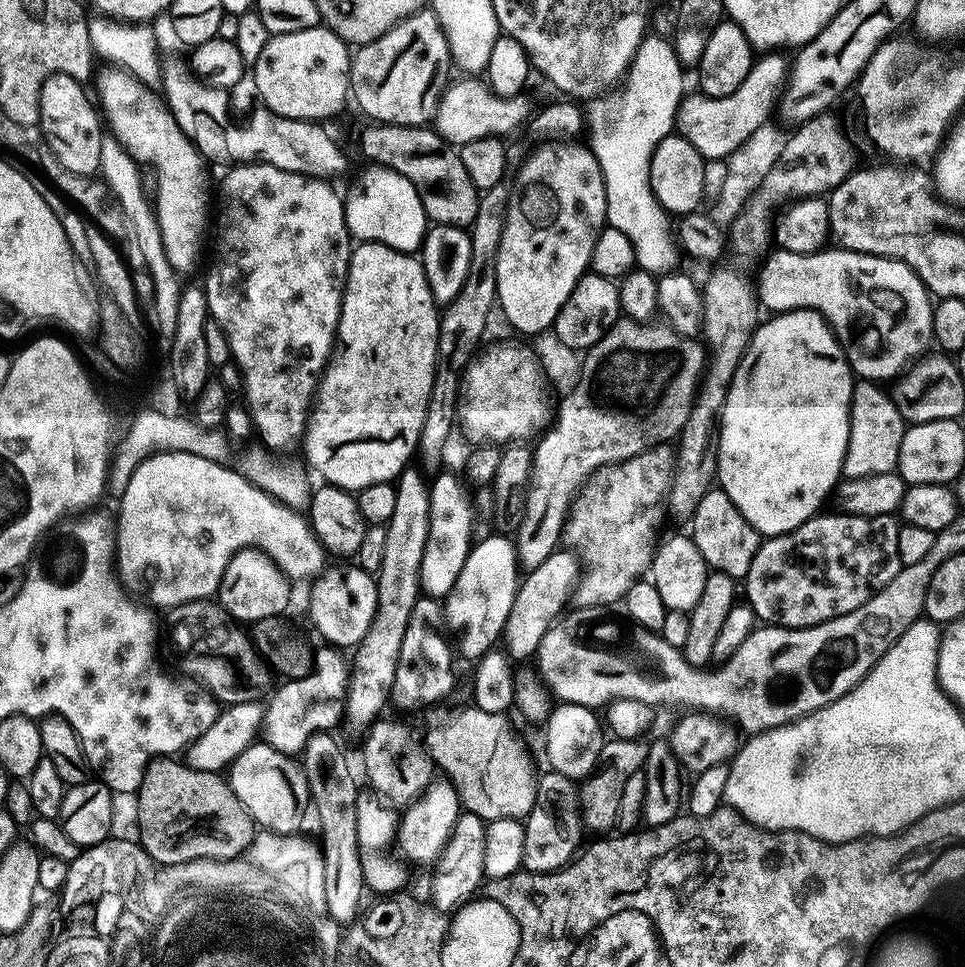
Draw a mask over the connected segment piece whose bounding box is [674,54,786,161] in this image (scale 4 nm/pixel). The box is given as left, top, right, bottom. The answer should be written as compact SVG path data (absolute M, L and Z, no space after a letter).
M766 54L752 65L746 82L725 96L685 95L676 111L675 131L698 150L705 161L724 160L740 146L768 119L767 116L778 98L778 91L786 78L786 60L780 54Z

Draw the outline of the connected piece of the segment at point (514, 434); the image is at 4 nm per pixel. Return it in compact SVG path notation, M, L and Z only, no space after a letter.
M496 344L493 348L486 348L472 357L462 376L462 395L458 401L458 416L462 421L462 428L464 424L470 439L480 440L476 442L488 441L496 446L524 442L527 436L532 436L535 432L543 433L549 427L554 408L553 405L548 405L549 385L535 351L524 344Z

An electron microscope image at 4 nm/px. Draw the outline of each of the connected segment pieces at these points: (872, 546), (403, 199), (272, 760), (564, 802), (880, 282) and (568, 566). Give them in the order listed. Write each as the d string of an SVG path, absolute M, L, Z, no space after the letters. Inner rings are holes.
M817 514L812 519L807 520L802 526L798 526L793 532L787 532L781 536L769 536L761 543L760 548L754 554L754 562L750 562L750 570L742 577L742 592L746 597L746 603L756 615L757 621L768 626L778 628L809 628L818 626L822 622L830 622L842 614L850 614L850 610L858 610L872 595L878 590L882 590L892 581L894 574L898 574L902 567L898 558L898 530L900 524L895 515L886 516L849 516L847 514L835 514L836 516L824 516Z
M368 166L343 197L344 217L349 233L357 241L385 244L399 252L415 253L423 245L430 221L420 195L411 182L393 168ZM357 236L357 237L356 237ZM416 248L416 249L415 249Z
M266 742L252 743L230 765L230 783L238 802L246 806L261 829L273 834L292 834L297 831L304 807L310 804L310 787L307 774L287 752L279 752Z
M551 770L545 771L536 785L534 806L523 821L524 841L520 862L528 874L557 872L573 859L576 840L582 833L578 809L578 788L569 776Z
M828 246L807 256L797 252L773 251L759 269L758 299L769 313L795 312L797 308L815 310L828 321L828 327L844 347L844 357L860 380L885 382L895 377L913 358L925 351L924 343L932 340L932 306L930 293L920 277L901 260L851 252L839 246Z
M557 550L542 566L531 569L529 576L519 581L516 597L502 631L502 648L513 661L537 655L542 638L553 627L556 614L569 601L574 583L578 578L578 561L571 552Z

